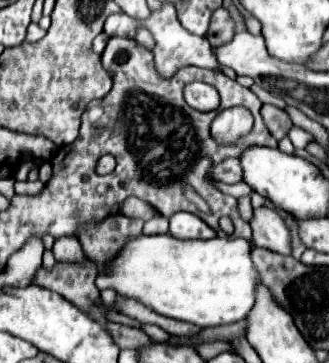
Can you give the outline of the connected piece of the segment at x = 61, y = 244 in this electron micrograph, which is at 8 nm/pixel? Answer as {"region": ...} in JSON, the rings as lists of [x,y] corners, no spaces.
{"region":[[[70,236],[70,238],[60,238],[54,242],[52,248],[54,256],[58,262],[70,262],[70,264],[84,264],[88,258],[82,252],[82,246],[78,242],[78,238]]]}

